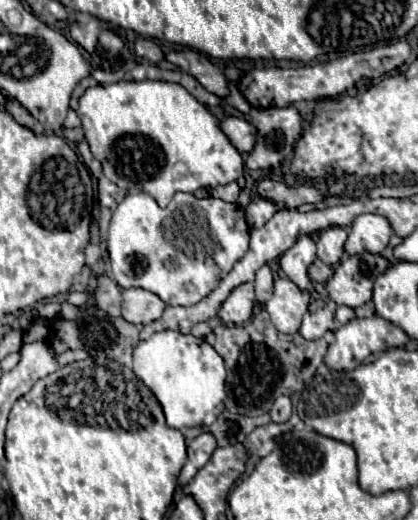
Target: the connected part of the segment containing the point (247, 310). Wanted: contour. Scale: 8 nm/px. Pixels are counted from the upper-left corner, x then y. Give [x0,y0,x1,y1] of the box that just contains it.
[219,282,255,324]

